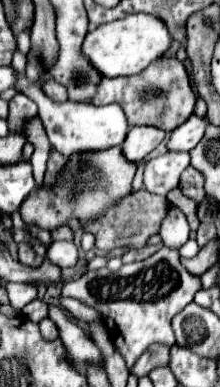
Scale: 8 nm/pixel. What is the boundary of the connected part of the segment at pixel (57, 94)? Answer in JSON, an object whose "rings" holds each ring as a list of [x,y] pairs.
{"rings":[[[46,79],[42,83],[42,91],[50,97],[50,99],[56,99],[56,101],[66,101],[66,87],[58,85],[54,79]]]}

